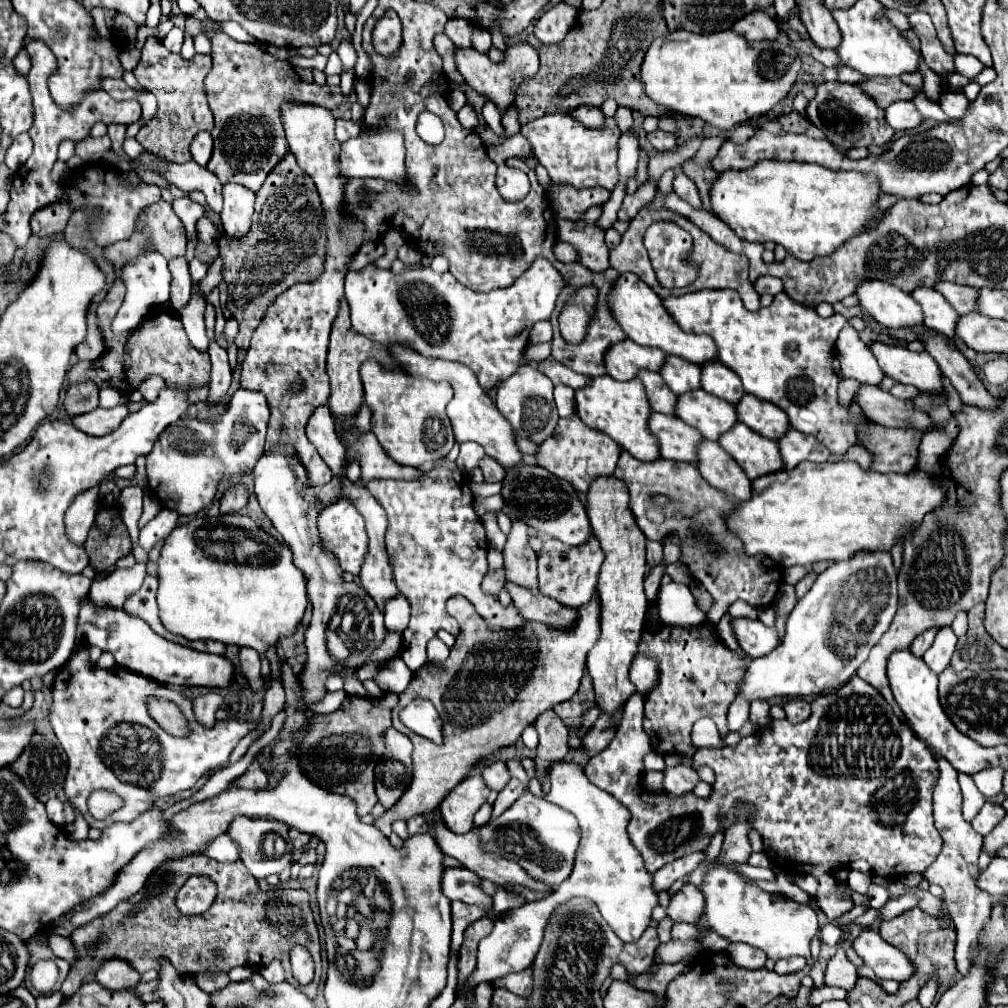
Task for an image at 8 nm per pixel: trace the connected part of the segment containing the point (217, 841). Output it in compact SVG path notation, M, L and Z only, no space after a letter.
M220 834L214 840L210 840L202 854L212 860L218 860L218 862L238 860L238 848L236 848L236 844L232 844L232 840L226 834Z

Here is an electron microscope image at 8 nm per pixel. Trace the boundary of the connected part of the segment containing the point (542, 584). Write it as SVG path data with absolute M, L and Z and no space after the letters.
M592 534L580 546L568 546L568 544L562 544L560 540L548 538L544 540L542 550L538 554L538 590L544 596L556 598L566 606L578 608L592 598L592 592L598 584L598 572L602 562L604 562L604 552L600 548L596 534Z

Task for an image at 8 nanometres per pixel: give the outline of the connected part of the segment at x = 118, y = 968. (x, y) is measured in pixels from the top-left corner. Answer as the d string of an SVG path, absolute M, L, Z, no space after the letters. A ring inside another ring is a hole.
M110 960L96 974L96 980L102 986L108 986L110 990L124 990L124 988L136 986L138 980L140 980L140 974L132 972L132 968L128 968L128 964L120 962L120 960Z

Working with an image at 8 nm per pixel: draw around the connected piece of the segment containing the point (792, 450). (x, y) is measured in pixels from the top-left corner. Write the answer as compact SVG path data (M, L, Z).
M788 428L788 432L784 436L780 436L776 442L778 442L782 462L788 470L804 460L820 464L820 462L826 462L830 456L828 448L824 448L824 444L820 444L820 440L816 440L816 436L798 432L794 428Z

